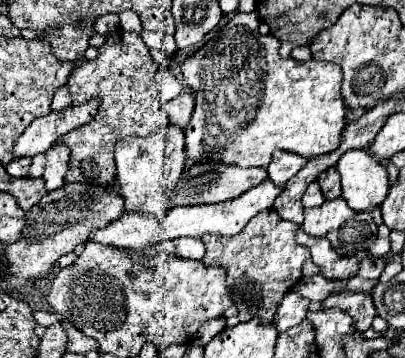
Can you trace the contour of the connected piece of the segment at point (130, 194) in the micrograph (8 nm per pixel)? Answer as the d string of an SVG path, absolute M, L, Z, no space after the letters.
M167 126L149 138L127 136L115 146L117 184L125 200L127 212L143 212L151 216L165 216L171 210L171 194L185 170L185 134L177 126Z

